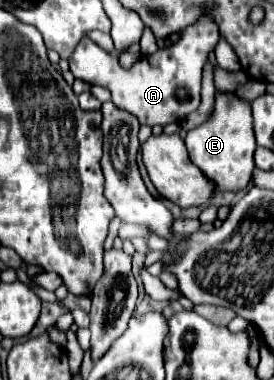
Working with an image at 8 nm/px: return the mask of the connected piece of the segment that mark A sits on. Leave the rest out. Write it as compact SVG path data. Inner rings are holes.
M201 17L183 31L179 43L175 43L173 47L159 49L153 55L141 57L131 67L123 67L117 57L103 51L91 39L83 39L83 43L79 43L79 47L75 47L75 53L69 57L69 69L75 75L75 79L81 79L89 85L107 87L111 91L111 101L115 103L115 107L135 115L139 119L139 123L145 123L149 127L153 127L153 125L163 125L165 127L169 123L181 123L189 113L193 113L199 107L201 103L201 71L203 71L203 65L207 61L209 51L215 49L217 41L219 41L219 29L217 29L215 21L211 17ZM179 91L187 97L175 97L175 93L179 93Z

